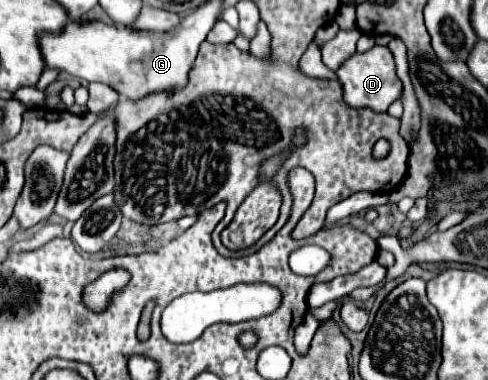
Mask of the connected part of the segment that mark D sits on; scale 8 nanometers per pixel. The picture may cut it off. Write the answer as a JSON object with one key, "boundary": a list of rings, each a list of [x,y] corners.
{"boundary":[[[374,45],[366,53],[350,55],[350,59],[342,61],[342,65],[336,69],[336,75],[342,85],[342,95],[344,95],[346,105],[350,105],[354,109],[368,107],[374,113],[384,113],[388,109],[388,105],[394,99],[398,99],[398,95],[402,91],[402,83],[396,77],[394,57],[388,47],[380,47],[380,45]]]}

